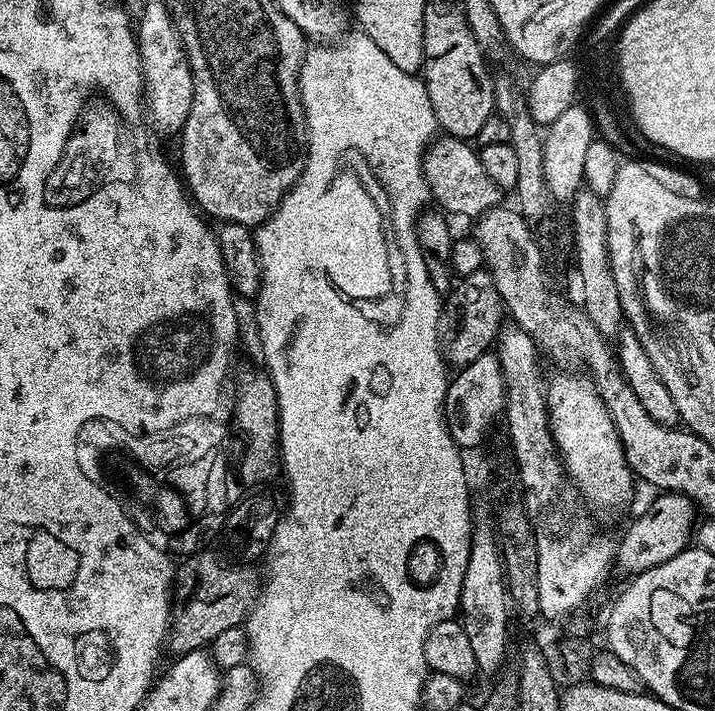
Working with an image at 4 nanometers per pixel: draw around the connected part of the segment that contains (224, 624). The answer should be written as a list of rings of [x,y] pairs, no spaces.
[[[201,550],[185,555],[184,561],[179,561],[174,581],[174,599],[172,601],[172,626],[166,641],[167,647],[173,648],[176,654],[186,652],[199,652],[207,649],[222,630],[239,628],[247,621],[248,613],[256,604],[262,587],[261,573],[256,573],[251,563],[235,562],[231,564],[228,560],[219,560],[209,550]]]

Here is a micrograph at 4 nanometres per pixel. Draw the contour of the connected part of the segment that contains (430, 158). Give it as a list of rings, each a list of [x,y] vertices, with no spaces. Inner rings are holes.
[[[444,134],[433,139],[424,153],[424,177],[432,191],[432,200],[440,203],[437,205],[453,217],[479,218],[501,203],[502,190],[488,177],[480,161],[479,151],[471,146],[467,140],[457,140]]]

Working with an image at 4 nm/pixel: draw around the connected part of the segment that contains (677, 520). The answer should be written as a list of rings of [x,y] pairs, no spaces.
[[[666,492],[657,495],[657,500],[649,506],[648,512],[644,512],[624,534],[624,538],[616,547],[615,567],[628,572],[629,577],[634,577],[640,572],[650,570],[670,558],[674,558],[679,552],[689,547],[697,527],[698,509],[690,498],[680,496],[676,492]]]

